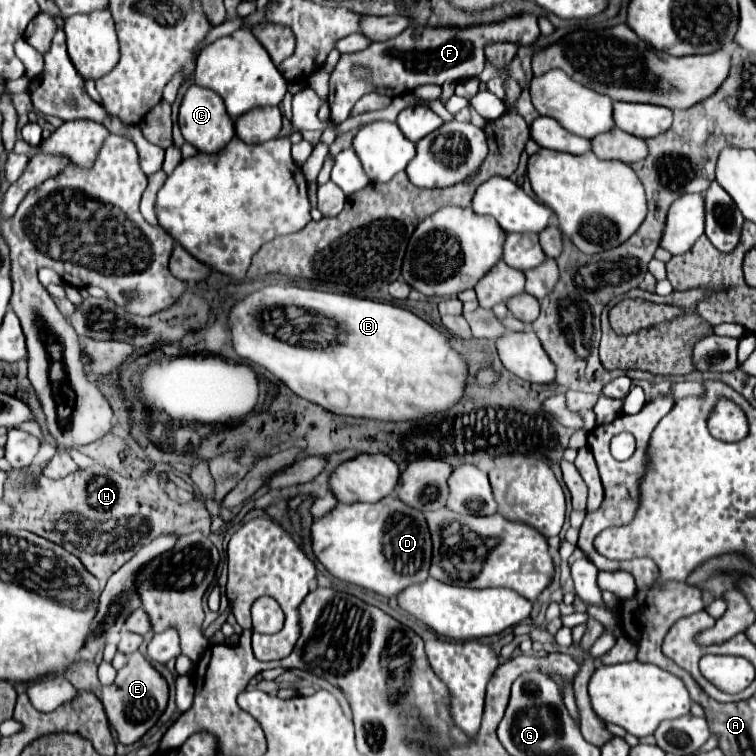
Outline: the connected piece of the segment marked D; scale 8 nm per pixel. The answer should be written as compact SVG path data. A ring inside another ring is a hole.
M388 495L376 503L336 505L310 527L312 551L326 571L346 583L364 587L378 595L394 597L404 587L428 577L432 541L424 515Z

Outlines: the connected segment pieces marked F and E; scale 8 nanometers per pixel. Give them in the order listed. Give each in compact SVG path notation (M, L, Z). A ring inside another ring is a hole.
M532 13L514 15L498 23L486 25L470 25L470 27L408 27L394 39L372 43L368 49L360 53L344 53L332 71L330 77L330 119L332 121L346 121L354 103L364 97L366 93L384 93L388 97L398 97L404 93L414 91L420 85L444 85L452 79L468 79L478 77L484 69L484 45L492 41L512 41L518 45L528 45L540 35L538 21ZM360 65L366 67L372 77L354 77L352 69Z
M140 651L132 653L128 665L118 671L114 685L102 687L102 705L110 725L118 733L120 743L138 741L148 729L154 727L158 717L164 713L168 705L168 683L166 679L142 657Z

